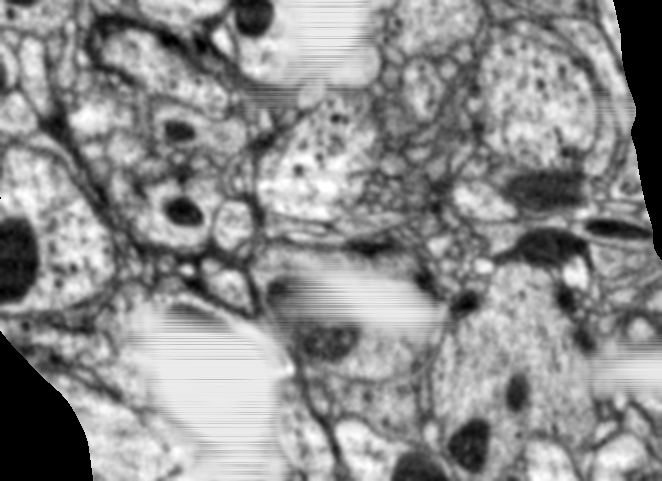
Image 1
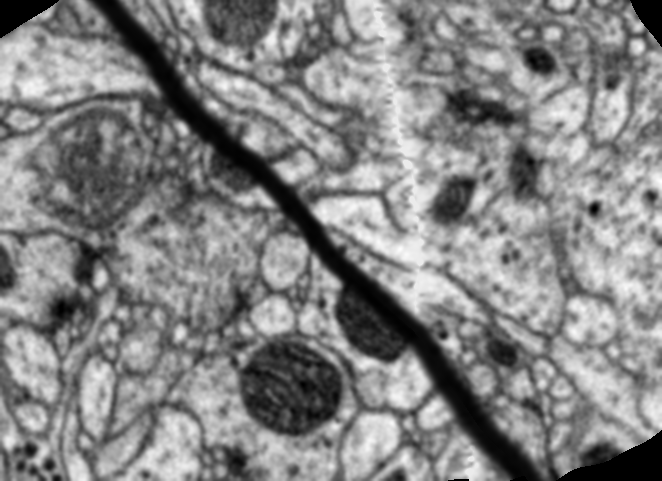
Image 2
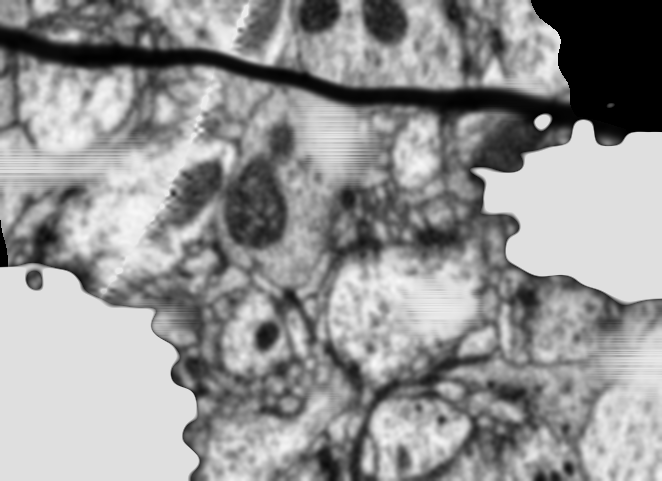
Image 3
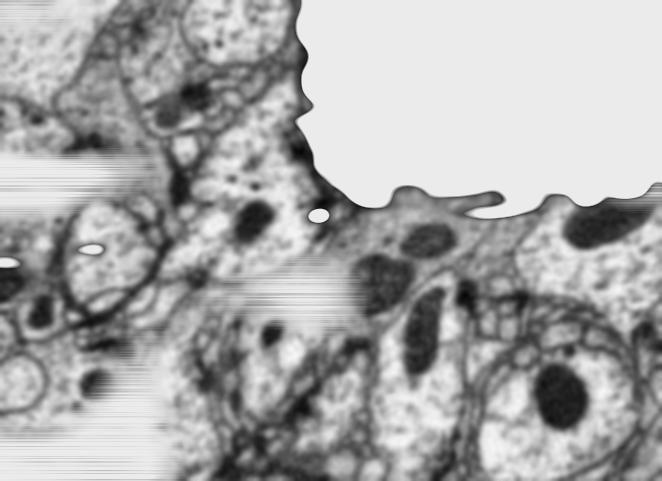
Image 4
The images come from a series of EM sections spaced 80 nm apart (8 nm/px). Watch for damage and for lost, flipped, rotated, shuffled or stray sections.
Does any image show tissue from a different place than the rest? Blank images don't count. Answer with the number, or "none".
2

